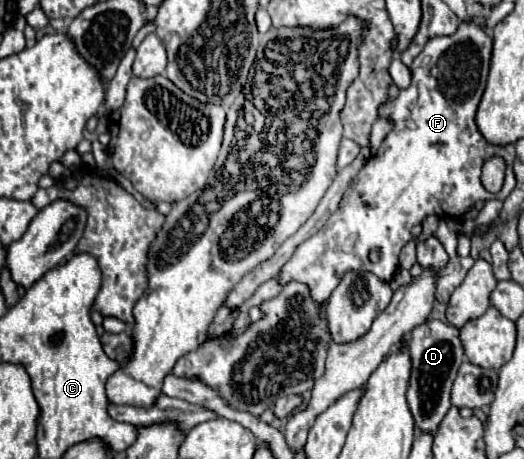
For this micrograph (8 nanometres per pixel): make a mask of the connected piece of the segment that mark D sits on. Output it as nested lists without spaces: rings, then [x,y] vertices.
[[[427,320],[421,326],[413,328],[409,348],[411,348],[413,370],[411,370],[409,390],[407,390],[407,402],[409,402],[417,428],[431,430],[431,434],[435,434],[443,414],[447,414],[447,410],[451,406],[451,402],[449,402],[451,386],[457,376],[459,364],[463,360],[459,330],[441,320]]]

